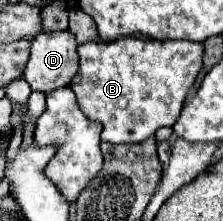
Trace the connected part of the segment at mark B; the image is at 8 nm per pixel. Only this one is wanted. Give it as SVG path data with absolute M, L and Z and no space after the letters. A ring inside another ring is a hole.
M120 38L114 42L86 42L78 46L80 66L68 88L78 98L80 110L92 118L102 122L102 140L112 144L134 144L142 142L156 134L162 126L172 126L180 114L180 106L184 104L188 90L196 82L196 76L202 68L202 44L196 42L160 42L160 40L144 40L144 38Z

